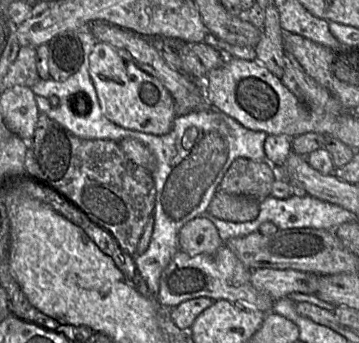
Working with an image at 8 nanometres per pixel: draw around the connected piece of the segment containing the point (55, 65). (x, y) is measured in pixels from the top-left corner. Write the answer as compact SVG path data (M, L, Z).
M64 31L55 35L48 42L48 47L50 79L62 82L79 70L84 52L77 31Z

